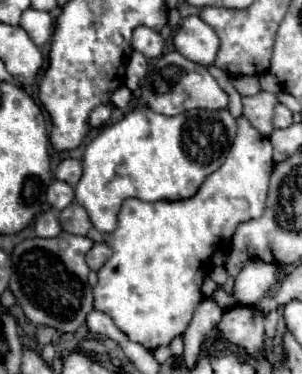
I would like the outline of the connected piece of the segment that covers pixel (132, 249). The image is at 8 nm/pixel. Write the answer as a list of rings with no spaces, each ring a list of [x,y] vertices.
[[[240,117],[238,119],[238,135],[232,143],[232,149],[230,149],[230,155],[226,157],[224,165],[214,171],[212,175],[206,177],[206,181],[200,185],[200,189],[188,197],[188,199],[178,199],[178,201],[154,201],[154,203],[144,203],[140,199],[126,199],[126,203],[122,203],[120,207],[120,213],[118,213],[118,227],[112,231],[112,233],[106,233],[104,235],[104,241],[108,243],[108,247],[114,251],[112,257],[102,265],[102,269],[98,271],[98,283],[94,287],[94,307],[98,311],[104,311],[112,317],[114,325],[128,335],[130,341],[134,343],[140,343],[142,347],[146,347],[148,351],[154,351],[158,347],[164,347],[164,345],[170,345],[170,341],[178,335],[184,333],[184,329],[188,327],[190,319],[192,319],[192,313],[194,313],[194,307],[198,305],[198,301],[202,299],[202,293],[200,293],[200,283],[204,281],[206,277],[206,269],[202,265],[208,263],[208,259],[212,257],[212,253],[224,245],[230,243],[236,227],[242,223],[242,221],[250,221],[250,219],[258,219],[264,211],[264,203],[266,203],[266,193],[268,193],[268,181],[270,181],[270,173],[272,173],[272,167],[274,167],[274,159],[272,159],[272,145],[270,145],[270,139],[266,139],[264,135],[260,135],[250,123],[246,117]]]

